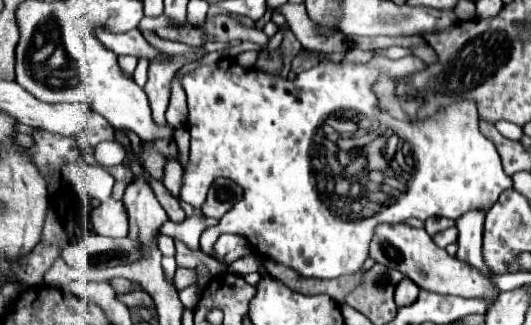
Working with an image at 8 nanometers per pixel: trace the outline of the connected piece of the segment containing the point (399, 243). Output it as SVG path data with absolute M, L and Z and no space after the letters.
M382 223L374 229L374 237L370 241L370 257L376 263L386 267L394 267L400 273L406 273L420 289L440 293L440 295L458 295L458 297L488 297L496 299L496 289L490 283L490 277L484 277L470 265L450 257L444 249L436 247L426 229L412 229L408 225L388 225Z

